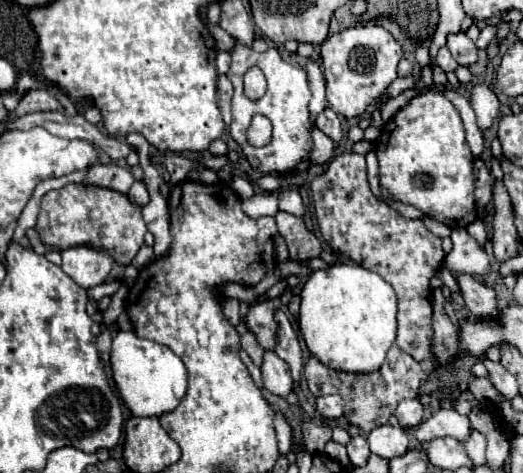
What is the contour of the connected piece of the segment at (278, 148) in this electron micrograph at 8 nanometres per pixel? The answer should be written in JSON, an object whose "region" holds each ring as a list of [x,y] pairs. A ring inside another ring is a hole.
{"region":[[[235,41],[235,47],[231,49],[231,57],[233,57],[233,61],[231,61],[231,69],[227,73],[229,81],[235,87],[235,95],[233,95],[233,101],[231,101],[233,123],[229,125],[231,137],[241,145],[241,149],[243,149],[243,153],[245,153],[245,157],[251,163],[253,169],[257,169],[261,173],[285,173],[289,169],[295,169],[295,165],[303,157],[307,157],[307,153],[313,149],[309,107],[307,107],[309,101],[311,101],[311,89],[309,89],[305,69],[285,63],[275,47],[269,47],[267,51],[257,53],[251,47],[245,47],[239,41]],[[251,67],[259,67],[263,71],[265,79],[267,79],[267,91],[257,101],[245,97],[245,93],[243,93],[243,75]],[[257,113],[265,115],[273,125],[271,143],[265,145],[265,147],[253,147],[253,145],[247,143],[247,129],[251,125],[253,115],[257,115]]]}

